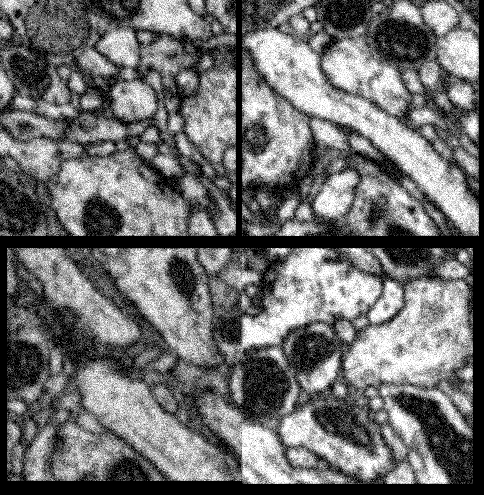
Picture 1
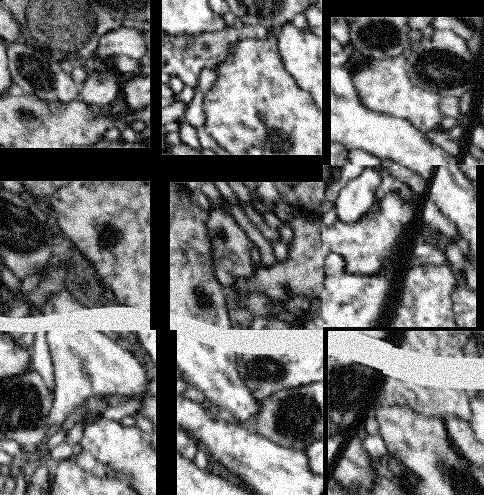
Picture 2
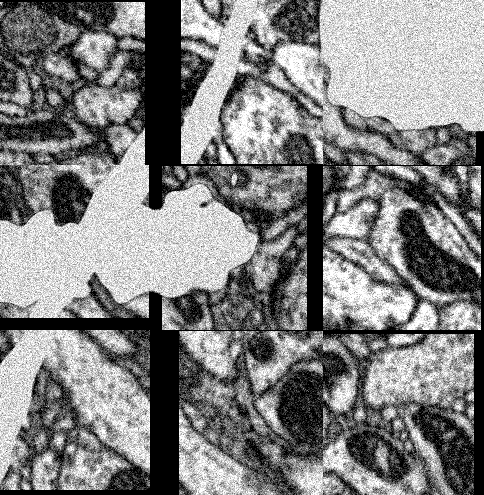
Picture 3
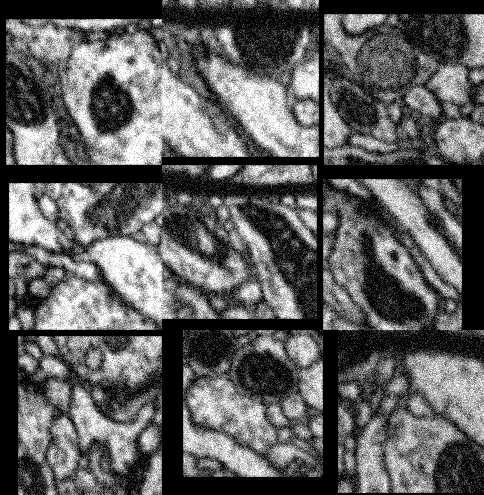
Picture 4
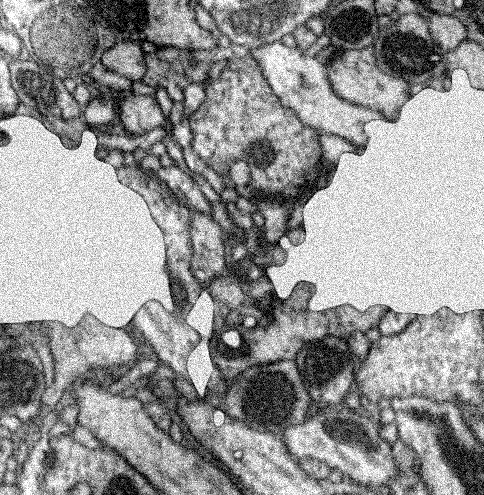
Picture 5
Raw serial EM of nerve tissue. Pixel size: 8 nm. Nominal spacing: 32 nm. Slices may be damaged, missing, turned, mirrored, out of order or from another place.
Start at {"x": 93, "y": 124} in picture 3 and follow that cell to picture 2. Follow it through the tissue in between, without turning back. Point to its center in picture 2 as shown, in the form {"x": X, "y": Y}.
{"x": 141, "y": 91}

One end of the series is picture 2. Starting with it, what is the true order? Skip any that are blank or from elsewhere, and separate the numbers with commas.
2, 5, 1, 4, 3

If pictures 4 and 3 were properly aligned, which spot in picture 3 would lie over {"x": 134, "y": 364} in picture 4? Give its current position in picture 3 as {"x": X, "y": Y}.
{"x": 282, "y": 185}

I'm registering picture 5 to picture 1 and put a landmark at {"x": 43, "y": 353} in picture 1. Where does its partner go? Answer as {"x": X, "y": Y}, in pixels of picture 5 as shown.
{"x": 36, "y": 367}

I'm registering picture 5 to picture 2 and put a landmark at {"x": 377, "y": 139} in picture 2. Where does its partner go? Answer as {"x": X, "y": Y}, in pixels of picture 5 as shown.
{"x": 351, "y": 128}

